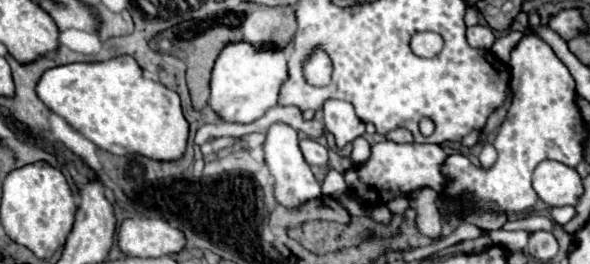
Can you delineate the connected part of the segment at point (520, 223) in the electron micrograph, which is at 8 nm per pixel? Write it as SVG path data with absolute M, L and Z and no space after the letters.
M530 215L530 217L524 217L524 219L507 221L503 226L506 231L528 230L529 234L539 230L551 232L553 228L553 222L548 217L540 217L540 215Z

